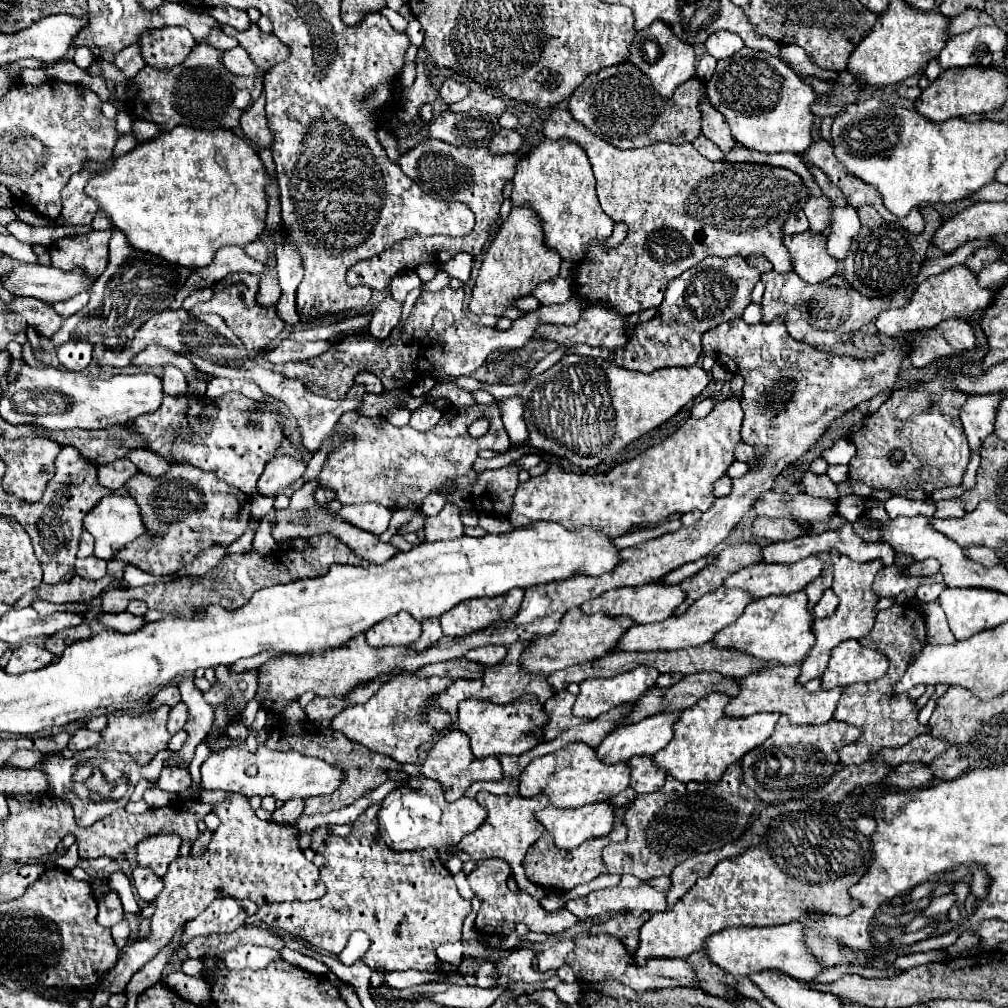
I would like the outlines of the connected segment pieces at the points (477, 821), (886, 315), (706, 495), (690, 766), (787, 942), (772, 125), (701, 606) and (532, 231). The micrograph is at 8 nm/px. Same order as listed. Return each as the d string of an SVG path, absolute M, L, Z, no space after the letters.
M411 777L405 785L393 789L383 801L377 813L379 833L385 843L395 851L415 851L415 849L449 849L455 847L463 835L475 831L487 817L487 811L469 797L461 797L447 803L443 797L441 783L427 777Z
M955 265L955 267L947 269L945 273L929 277L923 283L919 283L919 287L915 289L911 301L905 307L881 311L877 315L877 319L875 319L875 327L879 329L881 335L899 337L899 335L913 333L913 331L933 329L941 321L951 319L951 317L971 315L977 309L985 309L989 303L991 303L991 291L989 289L981 289L977 285L975 273L971 273L965 265Z
M737 397L719 403L705 419L689 419L681 429L651 447L647 453L617 465L605 475L575 475L551 463L541 477L519 483L509 519L513 525L533 521L555 521L567 529L583 525L599 527L607 535L625 535L631 525L657 525L671 515L699 509L707 511L713 497L713 483L725 475L735 461L733 447L739 441L743 409Z
M713 693L697 701L693 707L681 711L677 725L673 725L673 739L665 749L653 755L653 763L665 769L681 783L705 783L719 781L731 763L737 763L747 751L761 745L775 729L779 719L777 713L755 713L749 717L723 717L723 707L727 705L727 695Z
M801 921L777 927L731 927L711 935L705 941L705 953L711 957L713 963L723 967L731 975L751 975L757 971L777 969L795 979L809 981L833 967L825 967L821 959L817 959L813 953L807 951L803 929L805 927Z
M743 47L737 55L717 61L717 69L707 81L707 97L727 119L739 145L761 153L803 153L813 143L813 113L809 109L815 101L813 87L765 51Z
M719 587L717 591L697 599L697 603L693 603L679 617L669 617L659 623L629 627L629 631L625 631L625 635L621 635L621 639L617 641L617 647L613 651L675 651L675 649L703 645L703 643L711 641L717 631L721 631L723 627L733 623L743 613L747 603L751 603L751 597L747 591Z
M529 205L513 207L507 221L497 229L497 235L483 257L469 309L477 315L501 315L513 303L513 299L529 295L535 285L553 279L559 273L559 267L561 257L555 249L547 247L539 215Z

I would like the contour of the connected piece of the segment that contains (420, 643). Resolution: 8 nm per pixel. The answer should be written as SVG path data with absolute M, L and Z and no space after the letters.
M425 619L423 621L423 633L421 637L413 643L413 647L417 647L417 651L425 651L425 647L429 647L429 643L437 643L437 639L441 639L441 627L439 627L439 619Z

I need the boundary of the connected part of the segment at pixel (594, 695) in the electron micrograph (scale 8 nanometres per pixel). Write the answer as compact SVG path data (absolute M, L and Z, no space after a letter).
M637 667L609 679L585 679L579 685L579 695L573 705L573 715L595 719L621 703L637 701L649 687L655 685L659 671L653 667Z

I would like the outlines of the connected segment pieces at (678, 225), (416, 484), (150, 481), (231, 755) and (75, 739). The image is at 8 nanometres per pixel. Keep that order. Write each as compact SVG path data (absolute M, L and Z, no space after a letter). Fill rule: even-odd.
M553 109L545 121L543 135L549 139L569 137L577 141L589 155L593 173L597 177L597 197L603 201L603 211L613 221L623 221L627 225L627 237L617 247L607 247L603 241L591 243L581 259L575 263L573 277L573 297L581 303L581 319L575 325L551 325L539 323L533 339L551 339L563 347L573 347L585 343L591 347L617 349L625 347L627 335L627 317L649 309L659 307L663 301L663 291L671 279L683 271L695 267L705 257L749 257L765 255L777 273L791 271L789 251L781 243L781 225L789 215L803 209L807 203L809 189L803 185L797 173L783 167L769 167L759 163L727 163L727 161L709 161L695 151L691 143L671 145L671 143L653 143L641 149L617 149L605 139L597 139L587 127L581 127L569 111Z
M497 403L493 405L471 405L471 407L453 407L451 411L443 413L441 421L431 431L417 431L411 425L395 427L385 417L361 417L355 411L347 411L341 415L339 425L335 427L337 433L343 429L355 431L355 439L349 443L339 445L331 451L329 459L319 473L319 487L327 487L335 493L335 499L343 505L357 505L375 501L385 505L389 511L409 509L413 511L413 519L399 527L399 535L415 533L423 527L427 515L423 513L421 505L429 493L443 493L451 497L455 491L463 491L475 483L479 471L473 469L473 461L479 457L481 451L491 449L495 453L505 453L511 449L509 435L501 421L501 409ZM487 417L491 421L489 431L475 439L467 433L467 427ZM451 483L453 491L443 491L443 487Z
M189 463L171 465L163 477L139 473L125 485L131 491L131 497L139 503L143 523L149 531L117 553L113 563L107 563L107 573L117 579L123 577L123 561L137 565L151 575L171 575L185 563L191 563L205 547L213 543L231 545L245 533L249 525L251 497L237 491L237 487L229 487L229 483L217 479L217 475L209 475L199 467L189 467ZM155 533L161 533L163 541L151 543Z
M265 745L257 747L255 753L247 751L245 747L229 747L219 753L211 753L209 759L201 765L201 785L203 789L223 789L241 793L245 797L265 797L273 795L281 801L299 797L315 797L315 795L329 795L333 793L343 781L343 773L335 767L329 767L325 761L317 757L307 757L297 751L271 751Z
M77 727L75 733L73 733L73 737L71 737L71 741L69 741L69 747L67 749L73 751L73 753L79 753L83 749L95 747L99 741L101 741L101 733L89 731L87 727Z

